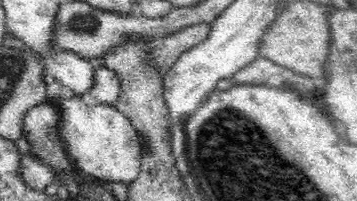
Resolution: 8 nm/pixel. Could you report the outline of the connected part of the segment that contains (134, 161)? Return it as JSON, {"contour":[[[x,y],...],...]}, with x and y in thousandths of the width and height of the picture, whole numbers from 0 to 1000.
{"contour":[[[182,468],[160,502],[176,622],[176,701],[190,771],[232,861],[272,896],[345,905],[353,920],[389,881],[398,846],[398,716],[356,577],[311,517],[246,527],[221,473]]]}

